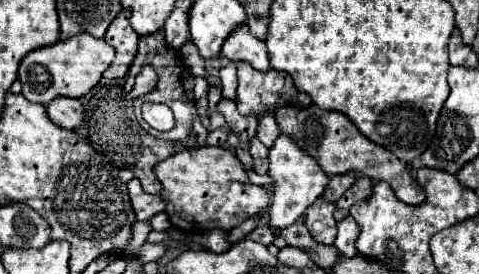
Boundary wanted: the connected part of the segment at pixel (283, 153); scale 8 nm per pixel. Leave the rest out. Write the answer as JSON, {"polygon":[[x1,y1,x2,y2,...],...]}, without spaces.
{"polygon":[[283,132,277,136,273,146,269,148,269,176,273,180,269,226,275,226,275,228,291,226,293,222,297,222,305,214,305,210,315,202,315,198,323,194,329,182,323,170,319,170,319,164,315,162,315,158,311,158,303,148,297,146,297,142,291,136]]}

